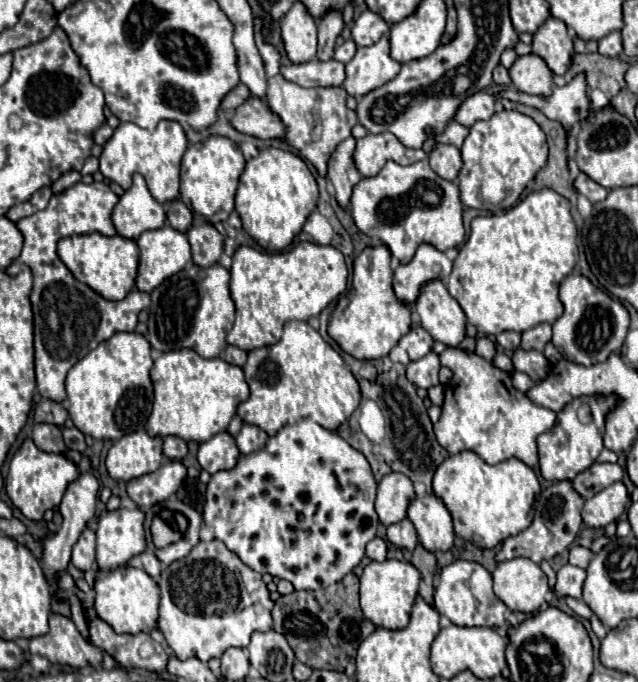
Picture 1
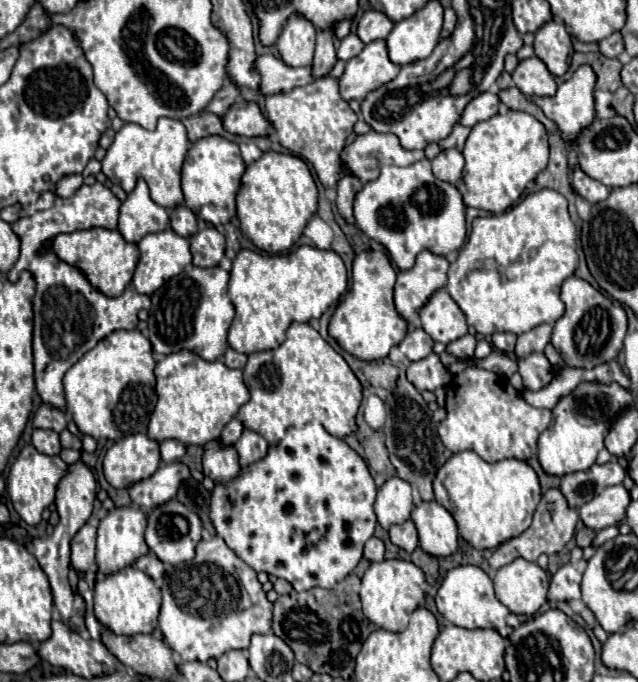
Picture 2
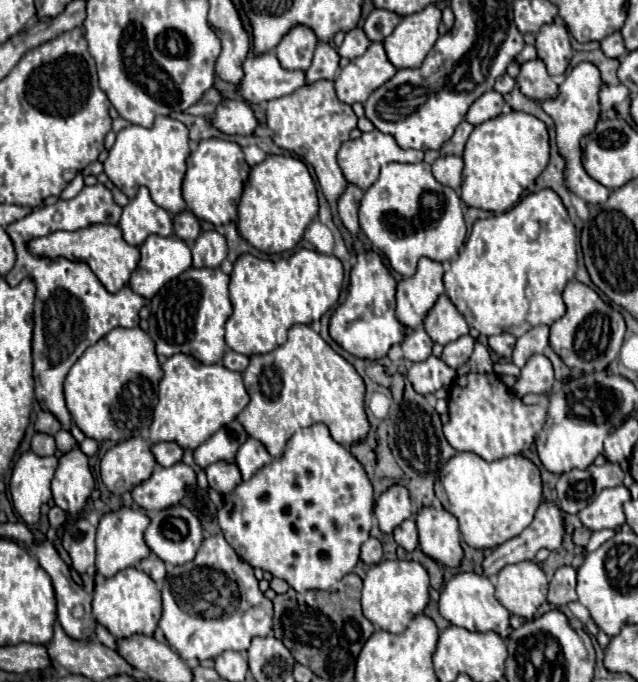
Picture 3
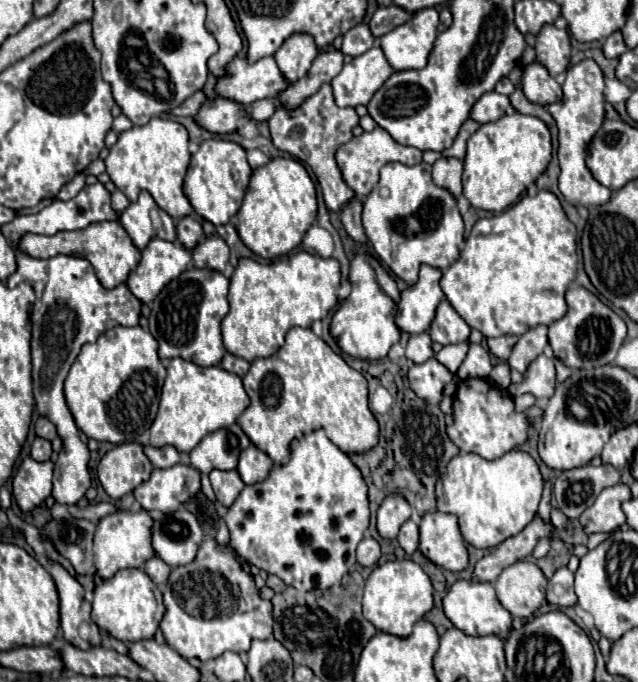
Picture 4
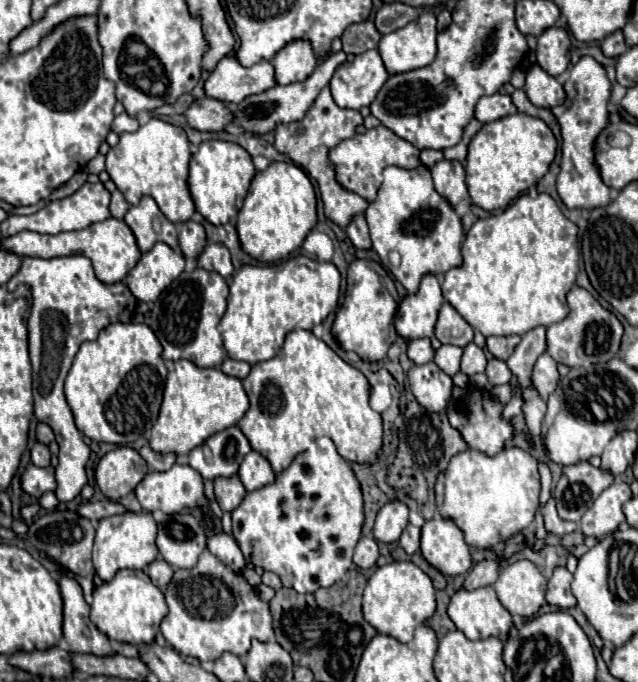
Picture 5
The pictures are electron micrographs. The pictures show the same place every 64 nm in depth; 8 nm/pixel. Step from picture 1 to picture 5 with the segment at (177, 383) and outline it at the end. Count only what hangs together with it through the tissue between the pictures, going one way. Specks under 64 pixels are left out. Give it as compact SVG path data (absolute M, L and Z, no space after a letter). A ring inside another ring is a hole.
M176 360L174 370L170 370L166 378L164 400L158 420L152 426L150 448L156 452L188 454L208 436L234 426L246 410L248 396L238 378L224 374L220 368L198 368L188 360Z

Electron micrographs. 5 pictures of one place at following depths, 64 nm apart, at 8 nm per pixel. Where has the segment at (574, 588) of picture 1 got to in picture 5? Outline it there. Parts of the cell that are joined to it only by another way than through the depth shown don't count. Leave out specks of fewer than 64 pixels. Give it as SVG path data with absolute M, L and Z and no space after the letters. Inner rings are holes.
M556 568L552 578L548 580L548 592L546 592L546 600L552 606L558 606L562 610L576 606L576 598L570 590L572 584L572 574L566 568Z

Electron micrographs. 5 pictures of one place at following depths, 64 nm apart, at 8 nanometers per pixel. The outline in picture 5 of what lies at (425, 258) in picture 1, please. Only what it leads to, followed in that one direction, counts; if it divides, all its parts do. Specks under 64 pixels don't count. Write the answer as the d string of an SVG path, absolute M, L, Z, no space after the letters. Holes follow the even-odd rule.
M424 274L418 292L408 294L398 304L396 322L394 322L396 332L406 340L420 338L420 336L432 336L442 300L444 296L440 292L438 276Z

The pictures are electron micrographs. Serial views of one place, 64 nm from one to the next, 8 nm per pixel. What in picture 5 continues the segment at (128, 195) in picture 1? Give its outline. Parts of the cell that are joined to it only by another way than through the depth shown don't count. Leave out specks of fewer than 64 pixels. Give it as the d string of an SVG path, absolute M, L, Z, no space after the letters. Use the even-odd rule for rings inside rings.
M144 196L140 204L130 206L124 222L132 230L142 252L148 252L148 248L152 248L156 242L166 242L168 246L178 248L176 226L160 212L158 204L150 196Z

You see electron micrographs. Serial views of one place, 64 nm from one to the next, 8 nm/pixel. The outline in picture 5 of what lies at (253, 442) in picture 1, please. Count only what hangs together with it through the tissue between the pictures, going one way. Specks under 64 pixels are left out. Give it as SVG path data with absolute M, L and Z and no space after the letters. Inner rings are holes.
M252 450L244 456L238 476L240 476L244 488L250 492L252 488L262 488L264 484L270 484L274 480L274 470L262 454Z

